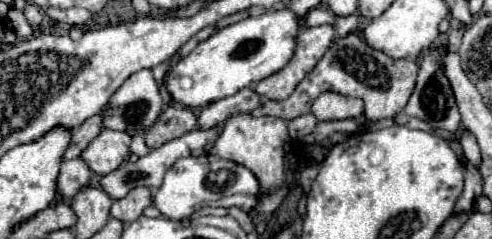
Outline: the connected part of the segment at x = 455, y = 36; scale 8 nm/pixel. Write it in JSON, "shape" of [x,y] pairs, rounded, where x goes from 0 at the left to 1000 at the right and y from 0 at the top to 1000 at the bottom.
{"shape":[[[913,126],[909,176],[904,176],[904,209],[929,218],[933,209],[933,184],[937,184],[937,159],[941,159],[941,126]]]}

